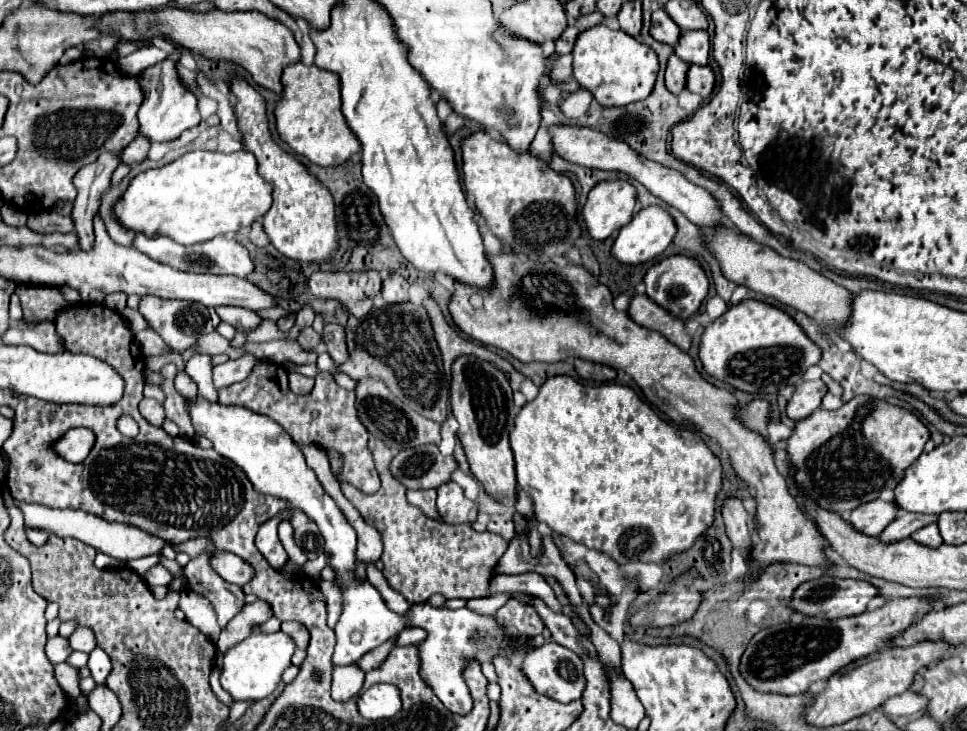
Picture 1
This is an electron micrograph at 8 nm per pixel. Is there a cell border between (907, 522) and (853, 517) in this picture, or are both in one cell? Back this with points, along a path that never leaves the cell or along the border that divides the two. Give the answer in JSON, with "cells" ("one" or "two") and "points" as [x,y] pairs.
{"cells":"two","points":[[878,537],[884,531],[884,528],[886,528],[886,526],[889,526],[892,523],[892,520],[894,520],[894,518],[897,516],[898,511]]}

